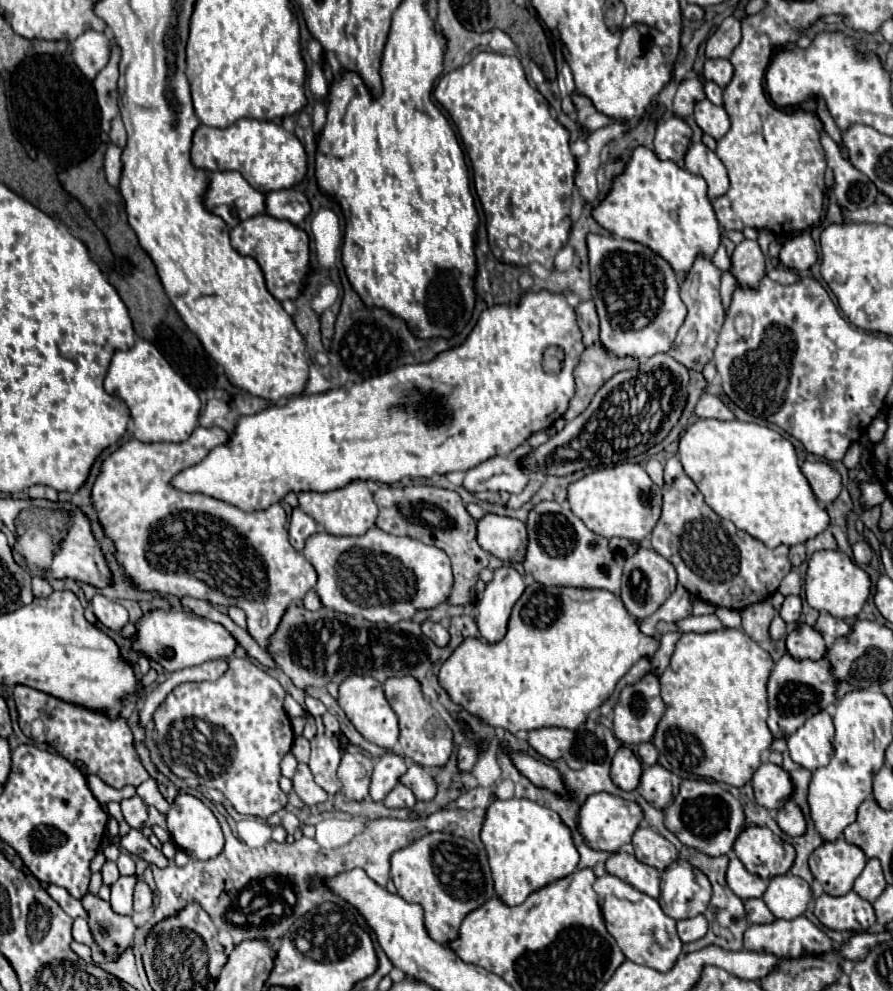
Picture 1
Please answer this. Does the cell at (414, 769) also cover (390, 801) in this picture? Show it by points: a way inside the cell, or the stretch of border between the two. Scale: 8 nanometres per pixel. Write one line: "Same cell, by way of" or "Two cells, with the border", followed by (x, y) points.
Two cells, with the border (400, 783), (404, 784), (405, 786), (407, 786), (407, 788), (411, 789), (411, 792), (415, 794), (419, 803)

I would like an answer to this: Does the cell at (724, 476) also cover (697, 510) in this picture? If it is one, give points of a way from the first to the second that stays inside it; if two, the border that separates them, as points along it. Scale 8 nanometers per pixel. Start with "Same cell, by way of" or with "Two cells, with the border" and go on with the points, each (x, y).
Two cells, with the border (684, 473), (695, 482), (697, 488), (703, 493), (705, 502), (721, 518), (730, 520), (739, 530), (747, 532), (747, 534), (760, 540), (769, 548)

